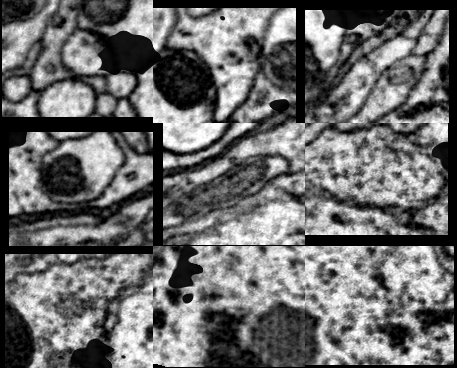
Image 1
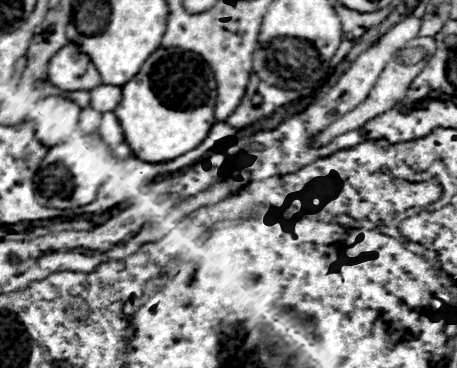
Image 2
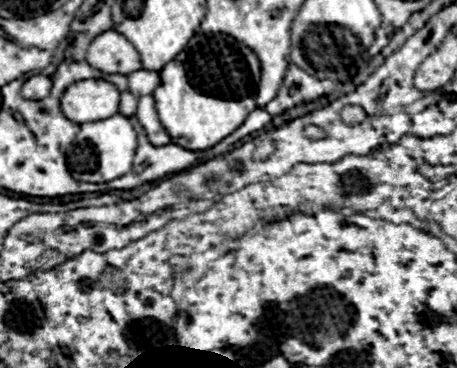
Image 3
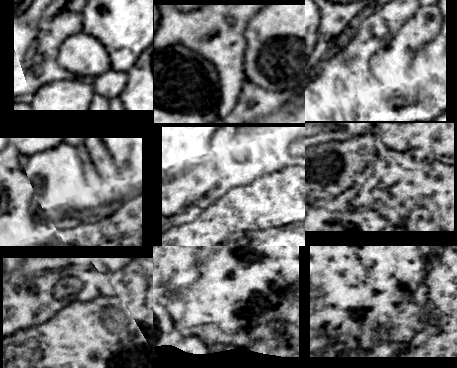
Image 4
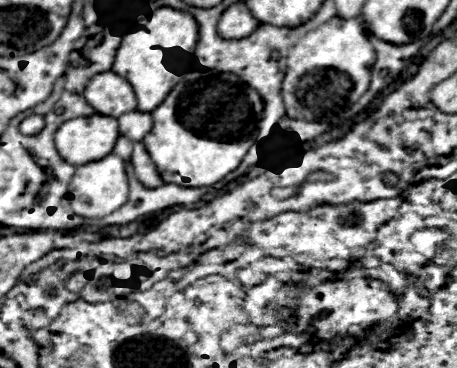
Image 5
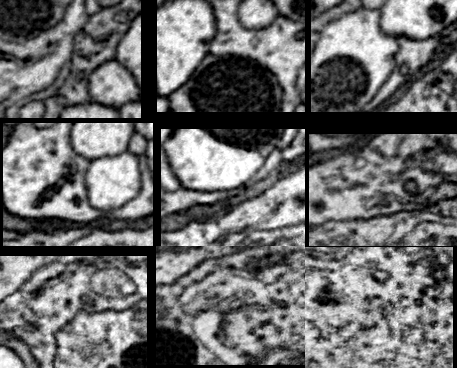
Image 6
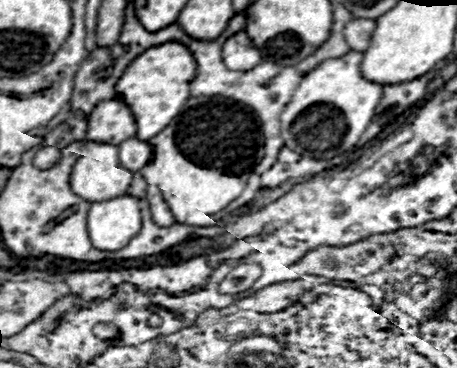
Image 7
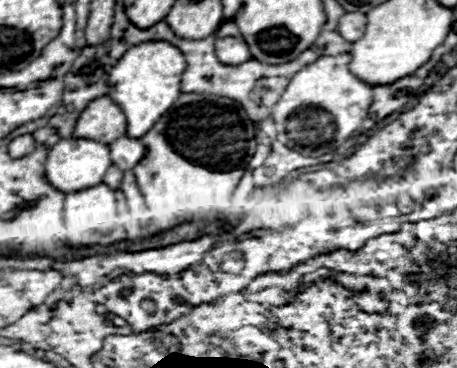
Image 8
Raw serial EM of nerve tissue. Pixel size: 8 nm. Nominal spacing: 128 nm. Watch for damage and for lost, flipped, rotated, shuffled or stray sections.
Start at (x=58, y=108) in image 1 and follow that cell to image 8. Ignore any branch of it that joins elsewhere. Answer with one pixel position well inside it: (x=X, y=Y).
(x=75, y=164)

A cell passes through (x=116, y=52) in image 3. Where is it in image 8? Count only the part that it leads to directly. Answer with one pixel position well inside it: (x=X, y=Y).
(x=102, y=120)

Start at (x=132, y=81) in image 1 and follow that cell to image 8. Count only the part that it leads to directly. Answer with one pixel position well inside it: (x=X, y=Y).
(x=126, y=153)

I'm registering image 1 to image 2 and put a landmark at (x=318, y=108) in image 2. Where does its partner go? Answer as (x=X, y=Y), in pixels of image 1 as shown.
(x=321, y=122)

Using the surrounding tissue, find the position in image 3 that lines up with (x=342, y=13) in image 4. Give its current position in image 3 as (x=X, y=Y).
(x=401, y=23)

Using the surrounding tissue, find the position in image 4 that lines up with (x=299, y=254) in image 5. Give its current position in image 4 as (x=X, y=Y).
(x=285, y=229)

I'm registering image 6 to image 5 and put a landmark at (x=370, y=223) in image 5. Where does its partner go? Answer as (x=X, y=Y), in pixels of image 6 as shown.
(x=385, y=227)

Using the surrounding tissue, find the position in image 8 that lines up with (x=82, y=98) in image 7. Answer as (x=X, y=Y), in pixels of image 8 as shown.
(x=73, y=88)

